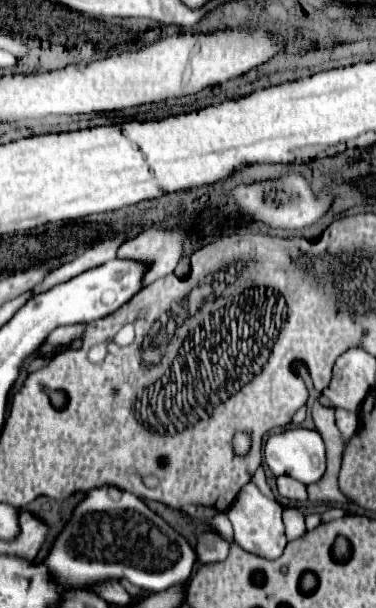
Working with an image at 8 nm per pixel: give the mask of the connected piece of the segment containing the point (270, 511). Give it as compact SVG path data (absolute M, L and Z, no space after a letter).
M249 482L241 488L241 492L237 494L233 506L227 510L227 516L233 524L233 530L235 530L235 542L247 550L247 552L253 552L261 558L267 558L267 560L275 560L283 554L285 546L287 546L287 538L285 538L285 526L283 526L283 520L281 520L281 504L277 500L271 500L267 496L263 496L259 492L259 488Z

